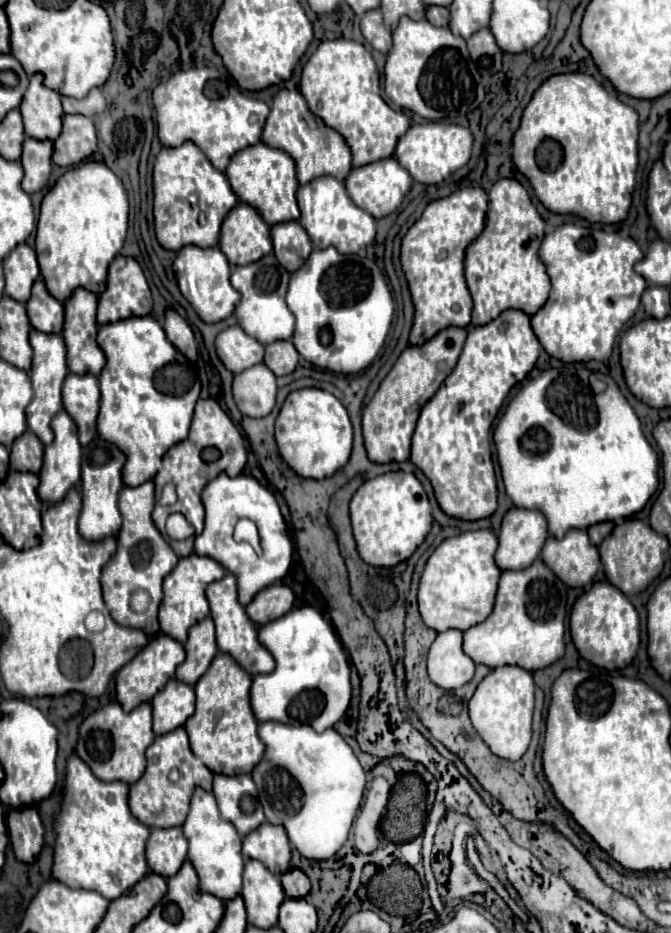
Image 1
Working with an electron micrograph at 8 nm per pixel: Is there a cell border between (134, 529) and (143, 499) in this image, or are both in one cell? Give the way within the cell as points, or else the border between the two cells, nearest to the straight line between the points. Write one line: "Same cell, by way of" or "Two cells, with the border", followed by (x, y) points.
Same cell, by way of (142, 515)

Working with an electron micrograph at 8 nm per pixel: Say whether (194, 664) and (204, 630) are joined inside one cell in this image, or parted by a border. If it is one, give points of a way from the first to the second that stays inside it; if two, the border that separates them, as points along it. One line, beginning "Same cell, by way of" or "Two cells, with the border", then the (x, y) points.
Same cell, by way of (191, 648)

